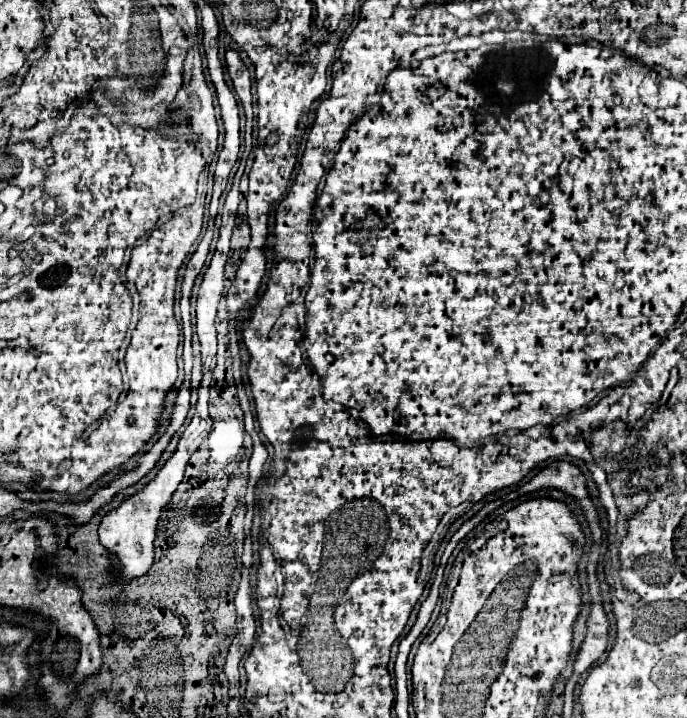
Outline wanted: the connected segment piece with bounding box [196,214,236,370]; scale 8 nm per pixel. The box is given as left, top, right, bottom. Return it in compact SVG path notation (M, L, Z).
M232 214L224 220L212 256L212 262L202 278L198 300L196 300L196 330L202 344L202 362L204 370L214 370L216 366L216 308L224 292L224 267L230 252L230 240L235 227L236 215Z

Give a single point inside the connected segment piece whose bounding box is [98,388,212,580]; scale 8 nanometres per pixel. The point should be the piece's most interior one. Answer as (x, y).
(129, 532)

